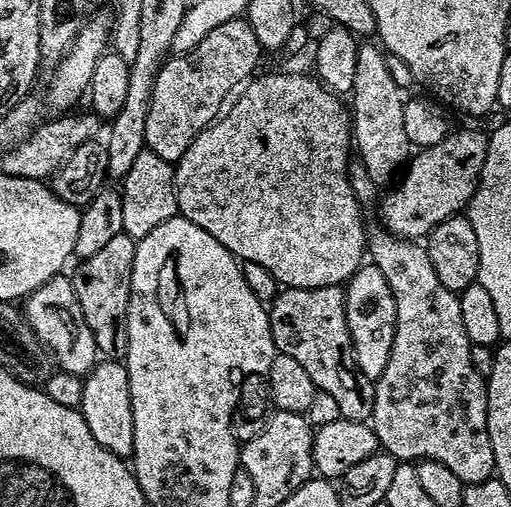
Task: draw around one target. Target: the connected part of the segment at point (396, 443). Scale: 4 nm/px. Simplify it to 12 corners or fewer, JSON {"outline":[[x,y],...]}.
{"outline":[[367,239],[397,304],[369,424],[400,463],[495,474],[487,384],[426,245]]}

